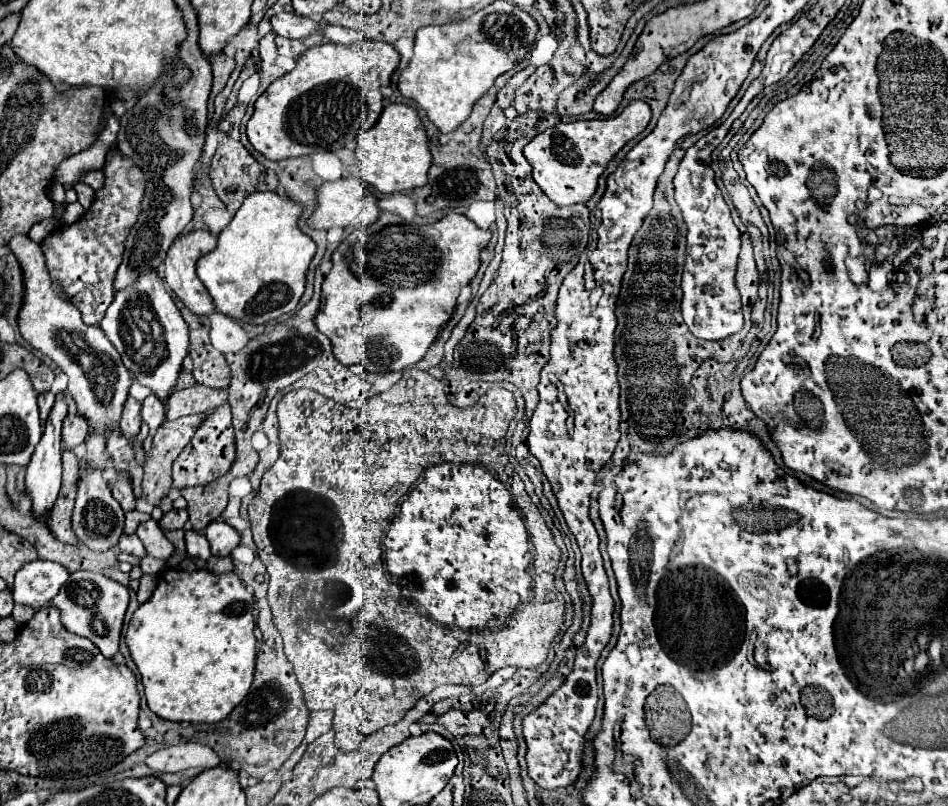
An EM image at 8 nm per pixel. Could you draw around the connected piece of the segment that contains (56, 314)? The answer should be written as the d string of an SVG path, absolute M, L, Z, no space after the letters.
M17 235L9 245L15 247L25 279L25 301L19 313L19 331L23 339L51 357L67 373L69 393L77 403L77 411L89 421L89 425L97 429L105 427L111 433L119 427L127 389L131 385L131 375L125 369L121 355L113 349L111 341L99 327L85 325L79 309L71 301L65 301L65 297L57 293L57 287L53 289L53 279L49 279L49 269L39 243L31 241L27 235Z

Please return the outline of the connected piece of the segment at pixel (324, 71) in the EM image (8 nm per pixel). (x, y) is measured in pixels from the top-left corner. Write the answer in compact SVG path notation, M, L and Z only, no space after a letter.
M357 41L357 45L337 45L323 43L307 49L291 73L273 81L267 91L257 99L255 113L247 123L247 137L251 145L263 153L267 159L279 161L289 157L313 155L317 151L335 151L341 149L347 141L353 141L363 129L363 121L371 113L371 127L383 111L383 93L381 89L391 83L391 75L399 67L401 55L391 43L383 41Z

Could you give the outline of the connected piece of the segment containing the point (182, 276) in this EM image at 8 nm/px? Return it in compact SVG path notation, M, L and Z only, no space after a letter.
M207 231L185 233L175 239L175 243L171 245L165 257L165 283L171 287L171 291L183 301L183 305L191 313L197 313L201 317L209 317L211 313L215 313L215 305L213 305L213 299L209 297L209 291L205 289L205 285L201 283L201 279L195 273L195 263L201 259L201 255L205 257L207 253L211 253L215 249L215 243L217 239Z

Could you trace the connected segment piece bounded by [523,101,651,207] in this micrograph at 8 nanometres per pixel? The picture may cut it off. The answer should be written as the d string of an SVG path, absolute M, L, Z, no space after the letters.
M645 101L629 103L623 113L595 121L559 123L553 129L539 133L525 149L525 157L533 167L533 179L541 191L559 207L587 203L597 191L597 179L607 169L609 161L621 147L639 135L651 119L651 109Z

